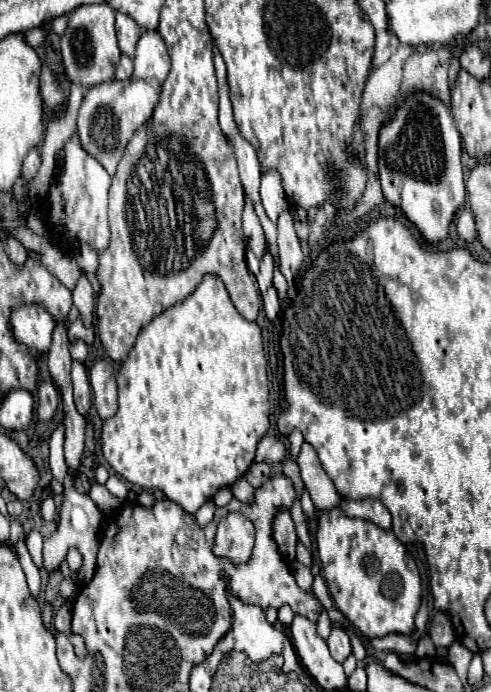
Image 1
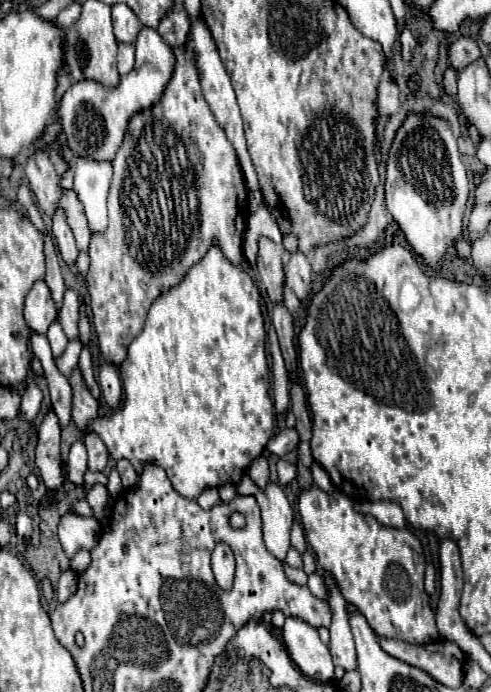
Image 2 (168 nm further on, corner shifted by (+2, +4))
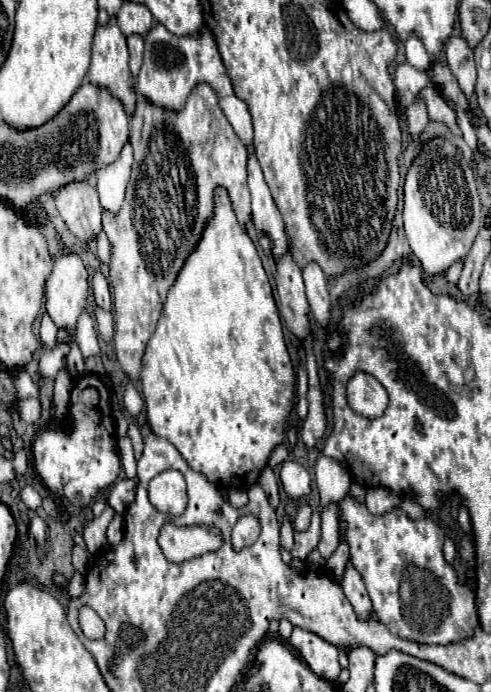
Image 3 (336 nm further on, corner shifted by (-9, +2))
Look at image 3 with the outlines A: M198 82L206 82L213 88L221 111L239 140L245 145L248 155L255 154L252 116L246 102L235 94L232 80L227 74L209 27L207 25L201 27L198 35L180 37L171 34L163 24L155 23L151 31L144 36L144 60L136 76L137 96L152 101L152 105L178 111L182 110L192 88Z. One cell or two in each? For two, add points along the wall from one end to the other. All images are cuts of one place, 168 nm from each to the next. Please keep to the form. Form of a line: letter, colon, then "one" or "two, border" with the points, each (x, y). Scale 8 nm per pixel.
A: one

